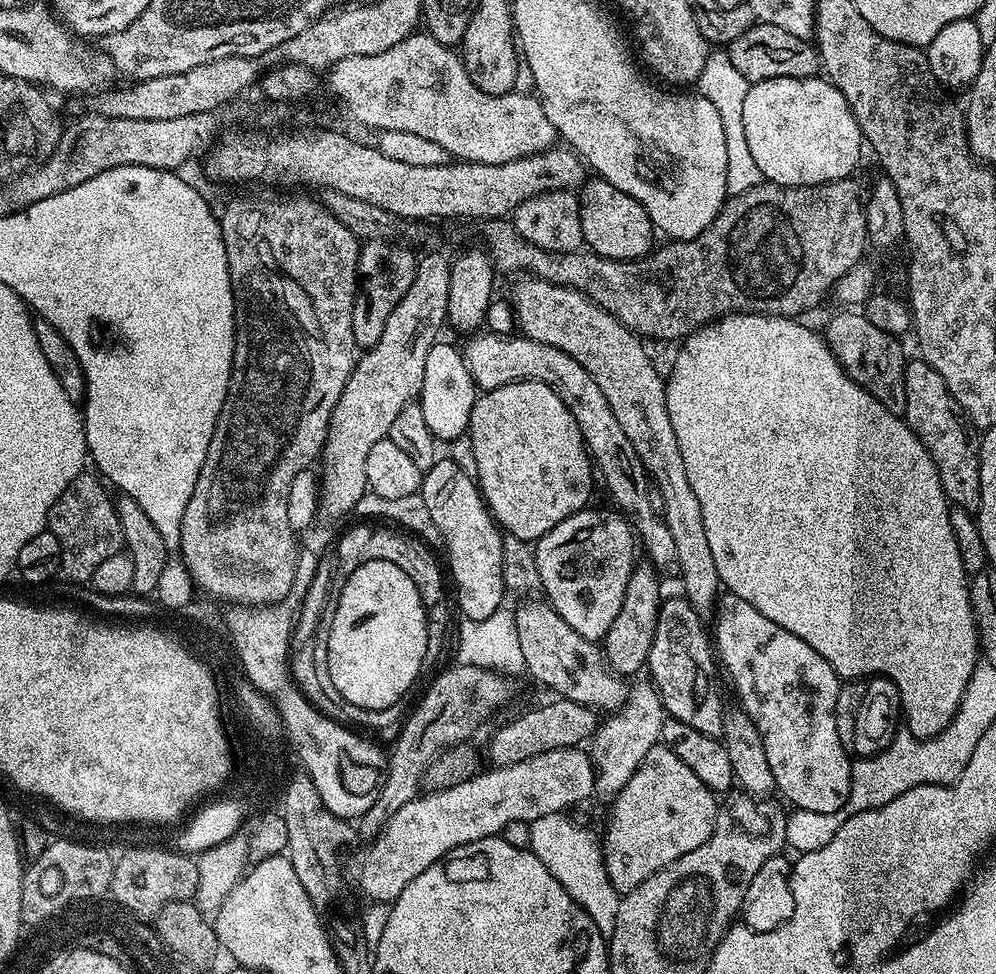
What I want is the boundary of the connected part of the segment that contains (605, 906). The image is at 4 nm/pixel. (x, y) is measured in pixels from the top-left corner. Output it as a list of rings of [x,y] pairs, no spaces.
[[[564,812],[546,814],[542,818],[530,823],[530,851],[554,874],[554,878],[570,898],[586,914],[590,914],[590,922],[598,926],[598,930],[606,938],[614,934],[614,922],[618,918],[618,906],[621,893],[614,890],[610,878],[606,874],[604,853],[598,843],[598,836],[588,828],[583,828],[576,820],[571,820],[571,815]]]

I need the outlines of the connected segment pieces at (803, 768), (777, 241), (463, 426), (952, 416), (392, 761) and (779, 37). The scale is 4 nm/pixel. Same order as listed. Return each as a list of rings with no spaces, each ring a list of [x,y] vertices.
[[[724,594],[719,597],[714,612],[714,640],[719,655],[720,652],[724,655],[732,684],[740,695],[739,707],[744,709],[758,730],[778,792],[789,800],[792,808],[814,810],[818,814],[837,812],[848,801],[853,766],[853,761],[848,760],[849,749],[838,742],[838,726],[834,722],[834,706],[838,702],[841,677],[836,675],[834,666],[830,666],[830,662],[814,650],[814,646],[802,642],[798,634],[790,634],[790,630],[778,626],[778,622],[770,622],[770,618],[754,610],[750,602]]]
[[[855,179],[831,180],[825,184],[811,184],[801,188],[787,188],[784,184],[773,184],[762,182],[745,192],[737,192],[729,195],[721,207],[717,217],[712,224],[706,226],[697,237],[689,240],[673,239],[668,242],[665,248],[657,247],[647,258],[638,260],[611,260],[605,256],[598,256],[591,250],[577,250],[574,252],[547,252],[546,250],[526,242],[523,237],[516,233],[516,227],[512,225],[511,219],[497,218],[487,221],[483,225],[486,251],[492,258],[492,263],[497,269],[504,272],[516,272],[512,274],[527,274],[536,276],[539,280],[549,280],[552,284],[565,284],[567,288],[577,288],[582,294],[586,294],[602,310],[606,310],[618,322],[622,322],[626,327],[639,334],[641,337],[653,336],[656,340],[677,340],[683,341],[685,338],[697,332],[699,328],[704,328],[720,319],[722,316],[731,316],[737,312],[759,312],[769,316],[791,316],[799,317],[799,312],[804,312],[807,308],[816,308],[824,300],[824,295],[831,293],[835,286],[845,274],[854,270],[856,265],[865,259],[864,248],[869,247],[868,227],[866,226],[866,214],[864,213],[865,201],[862,199],[862,188],[855,184]]]
[[[443,340],[432,344],[426,356],[418,403],[425,415],[426,424],[439,441],[451,442],[465,435],[477,395],[478,389],[465,365],[463,353]]]
[[[922,358],[909,359],[904,365],[906,374],[906,410],[902,417],[908,429],[922,442],[922,446],[930,454],[934,466],[938,470],[938,478],[942,482],[944,495],[953,505],[975,509],[980,503],[980,441],[977,429],[970,423],[964,408],[958,406],[954,394],[946,390],[946,382],[942,382],[942,374],[934,370]]]
[[[457,663],[455,667],[445,667],[436,676],[441,675],[429,686],[428,693],[413,710],[412,717],[403,721],[404,729],[397,734],[396,745],[392,752],[390,748],[390,755],[386,760],[384,783],[380,786],[380,793],[374,798],[370,810],[366,810],[358,820],[359,835],[365,836],[366,841],[374,841],[394,818],[394,814],[398,814],[398,810],[402,810],[406,802],[416,799],[428,765],[440,753],[456,744],[471,741],[471,736],[479,730],[480,724],[486,723],[511,698],[512,688],[508,685],[507,675],[469,664]]]
[[[756,22],[741,37],[735,37],[726,48],[730,62],[742,78],[750,82],[774,78],[806,78],[821,71],[820,54],[815,43],[795,37],[779,26]]]

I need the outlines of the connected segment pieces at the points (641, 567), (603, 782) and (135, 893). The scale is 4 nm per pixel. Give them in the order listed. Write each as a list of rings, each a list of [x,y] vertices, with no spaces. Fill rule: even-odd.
[[[642,560],[633,567],[630,578],[627,580],[622,609],[618,610],[617,617],[610,624],[610,630],[604,635],[602,641],[604,659],[617,675],[630,676],[647,665],[662,603],[659,579],[661,580],[660,574],[651,561]]]
[[[633,683],[629,687],[626,702],[605,719],[608,720],[605,724],[603,721],[597,727],[590,741],[592,767],[596,769],[597,797],[615,797],[616,793],[622,790],[622,786],[626,786],[634,770],[638,770],[642,758],[646,758],[646,754],[650,754],[650,750],[661,743],[660,731],[665,719],[664,704],[652,683]]]
[[[132,846],[131,856],[124,859],[116,873],[116,891],[122,894],[125,899],[128,911],[131,914],[155,918],[162,910],[162,906],[170,903],[192,900],[198,890],[198,866],[191,855],[184,855],[183,852],[171,850],[163,852],[160,848],[139,848]]]

